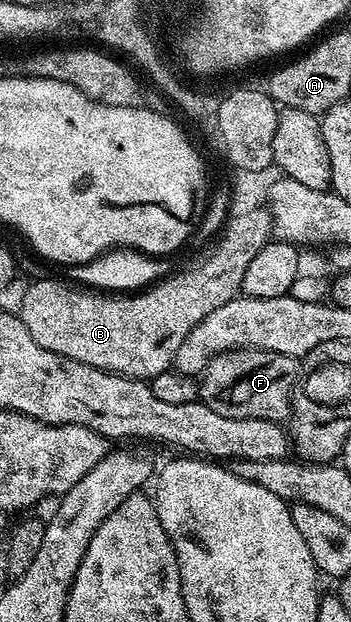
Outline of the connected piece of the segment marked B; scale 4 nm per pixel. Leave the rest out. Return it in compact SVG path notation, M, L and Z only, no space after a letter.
M245 206L242 207L242 212L236 212L225 221L219 239L212 245L213 253L198 268L170 274L136 294L102 294L100 291L86 290L69 282L64 284L61 280L32 281L27 294L23 294L19 309L23 326L27 326L27 334L31 334L31 338L35 338L35 342L39 342L43 350L63 354L63 358L95 366L117 376L129 376L133 380L148 382L155 374L170 371L175 350L179 350L183 338L187 338L187 334L191 334L195 325L203 322L203 318L207 318L211 310L223 306L223 302L231 302L233 297L242 291L249 275L251 260L273 236L273 215L269 213L268 207L251 209Z

